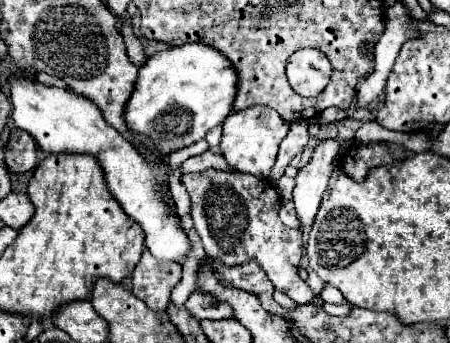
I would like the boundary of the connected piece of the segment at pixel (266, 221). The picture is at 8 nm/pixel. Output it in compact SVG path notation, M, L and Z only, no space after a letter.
M216 168L184 174L180 180L190 194L190 216L194 230L202 238L208 256L220 260L226 266L242 266L254 260L266 272L274 288L282 290L298 304L308 304L314 298L314 292L298 276L302 232L290 230L282 224L278 216L280 196L270 180L256 178L238 170L232 172Z

